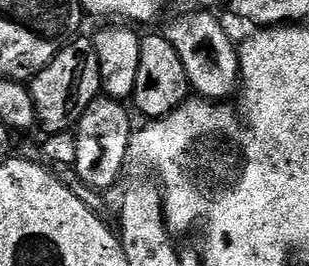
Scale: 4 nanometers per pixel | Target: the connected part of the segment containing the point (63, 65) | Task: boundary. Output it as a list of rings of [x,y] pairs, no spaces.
[[[76,39],[65,46],[53,59],[53,63],[49,63],[49,67],[45,67],[29,82],[39,125],[47,128],[48,134],[74,130],[83,112],[91,106],[92,100],[100,96],[101,75],[95,47],[90,40],[83,40]]]

